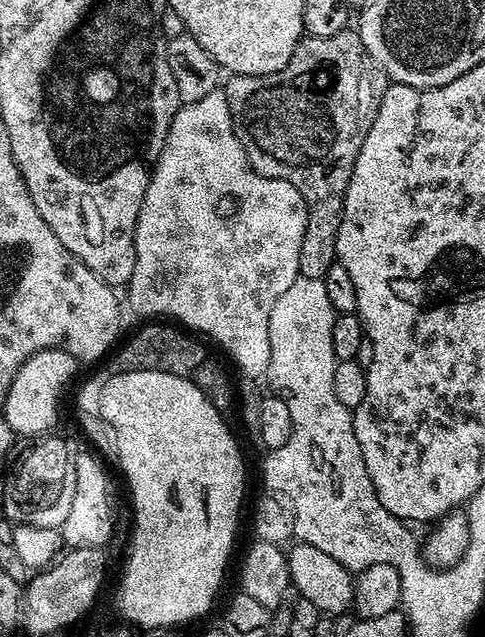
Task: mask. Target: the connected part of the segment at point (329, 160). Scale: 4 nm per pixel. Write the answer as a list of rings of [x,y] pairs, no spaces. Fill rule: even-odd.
[[[351,28],[337,36],[300,38],[289,64],[277,72],[236,74],[228,79],[229,116],[251,167],[261,176],[293,184],[308,207],[319,209],[319,218],[307,219],[299,273],[322,279],[337,260],[335,245],[345,192],[389,79]]]

